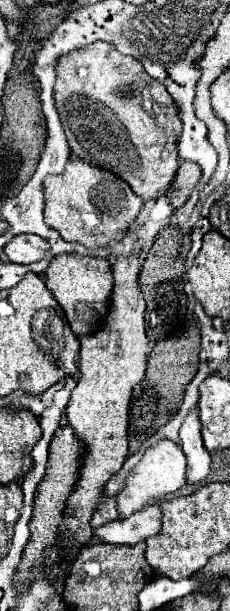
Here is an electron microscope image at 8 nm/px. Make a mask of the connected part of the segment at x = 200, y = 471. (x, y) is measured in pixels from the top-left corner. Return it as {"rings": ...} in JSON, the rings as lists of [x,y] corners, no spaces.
{"rings":[[[192,409],[180,429],[180,447],[188,459],[188,483],[198,483],[210,473],[210,453],[202,443],[200,419]]]}

